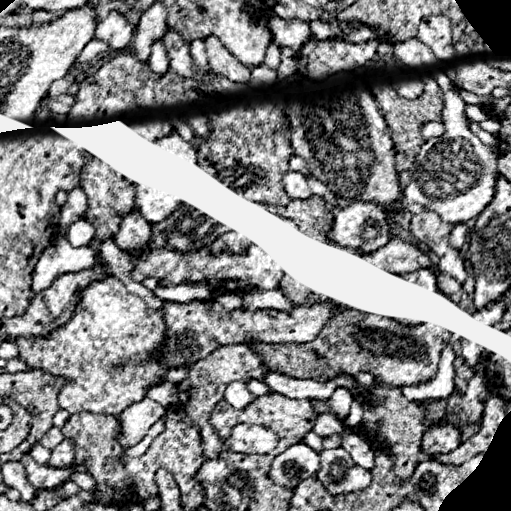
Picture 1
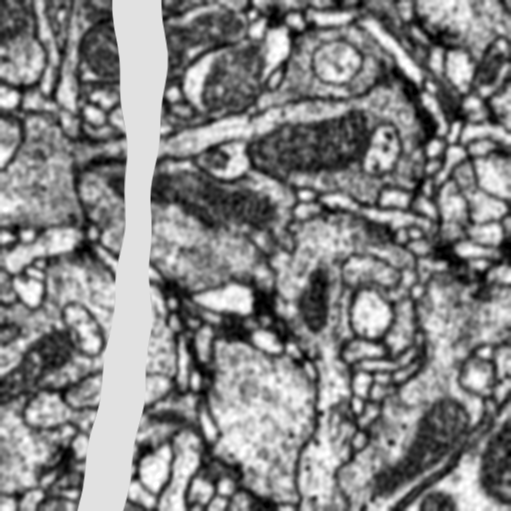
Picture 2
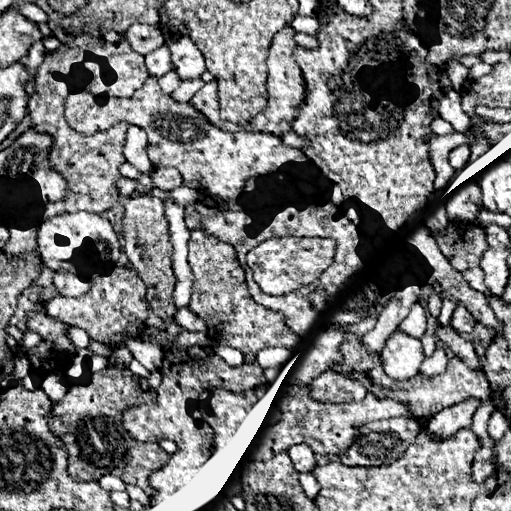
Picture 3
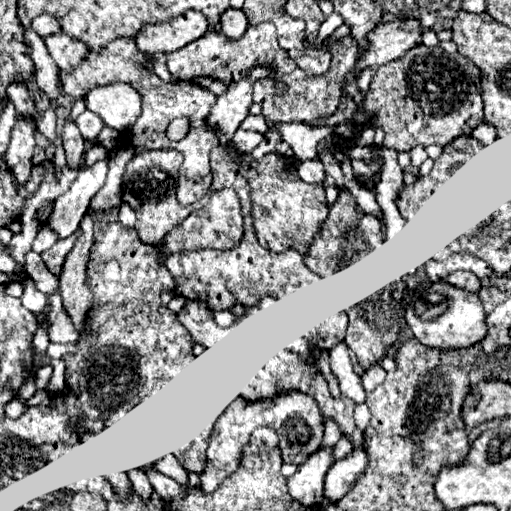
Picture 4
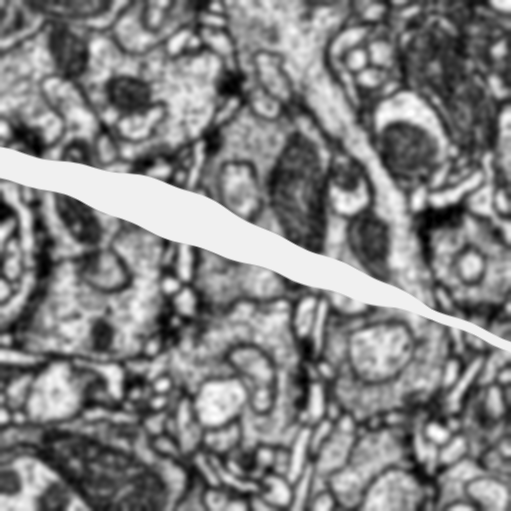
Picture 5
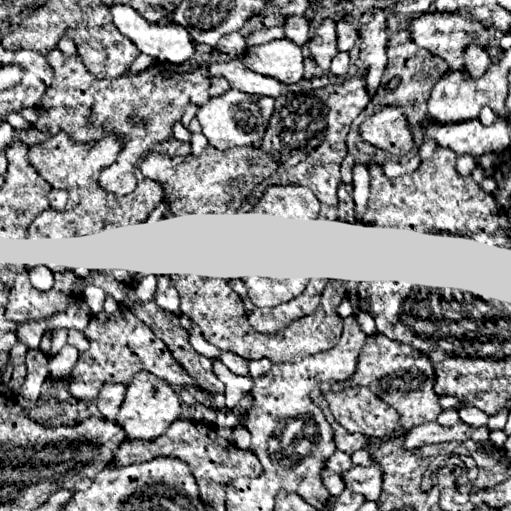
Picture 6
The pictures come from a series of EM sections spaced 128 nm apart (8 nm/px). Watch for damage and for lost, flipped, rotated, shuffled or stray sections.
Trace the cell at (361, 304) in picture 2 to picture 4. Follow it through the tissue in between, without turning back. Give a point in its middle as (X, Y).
(455, 319)

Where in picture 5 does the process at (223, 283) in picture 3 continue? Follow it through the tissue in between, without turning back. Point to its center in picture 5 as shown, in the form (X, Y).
(295, 226)

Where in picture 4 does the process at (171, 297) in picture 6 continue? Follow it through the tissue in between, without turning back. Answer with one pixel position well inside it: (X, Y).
(313, 172)

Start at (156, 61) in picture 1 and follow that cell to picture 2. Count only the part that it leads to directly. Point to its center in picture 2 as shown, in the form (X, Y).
(482, 265)

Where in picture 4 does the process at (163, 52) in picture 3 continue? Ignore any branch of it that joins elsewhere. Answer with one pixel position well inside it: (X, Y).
(344, 474)

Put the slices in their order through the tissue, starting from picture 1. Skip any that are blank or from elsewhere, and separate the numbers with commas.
1, 2, 5, 6, 3, 4

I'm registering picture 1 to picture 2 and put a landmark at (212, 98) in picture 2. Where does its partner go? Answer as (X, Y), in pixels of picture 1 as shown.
(432, 196)

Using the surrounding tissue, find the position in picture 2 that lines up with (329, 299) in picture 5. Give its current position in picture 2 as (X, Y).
(317, 188)

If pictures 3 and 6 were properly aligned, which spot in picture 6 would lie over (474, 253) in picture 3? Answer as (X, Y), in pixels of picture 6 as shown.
(408, 55)

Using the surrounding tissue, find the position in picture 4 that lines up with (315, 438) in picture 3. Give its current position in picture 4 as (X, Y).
(220, 47)

